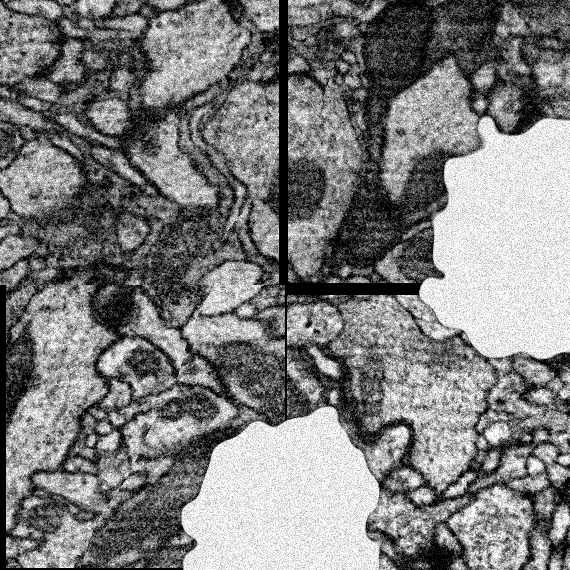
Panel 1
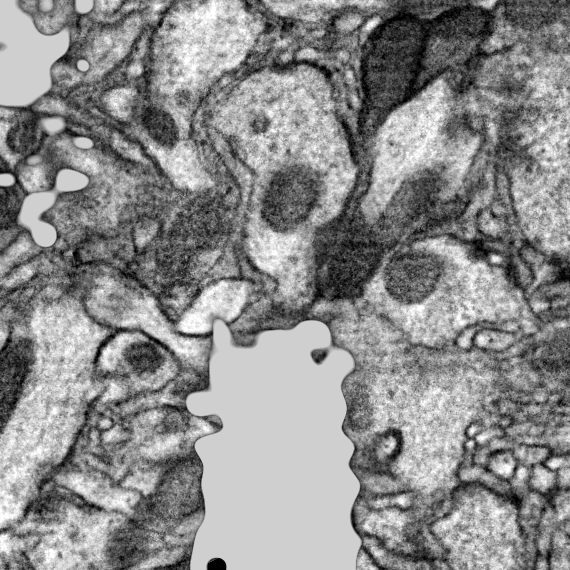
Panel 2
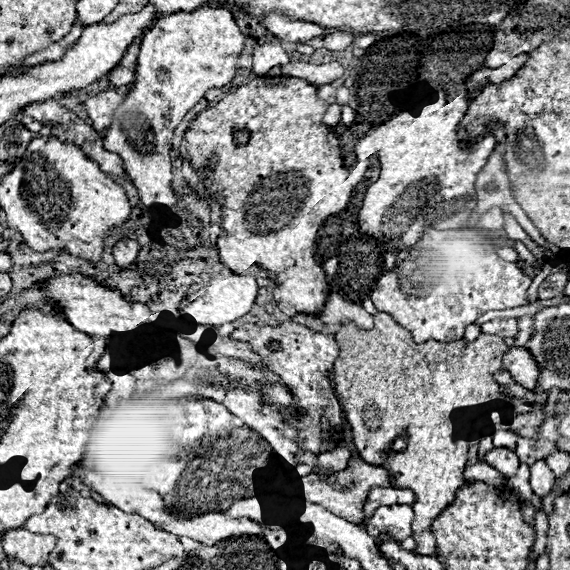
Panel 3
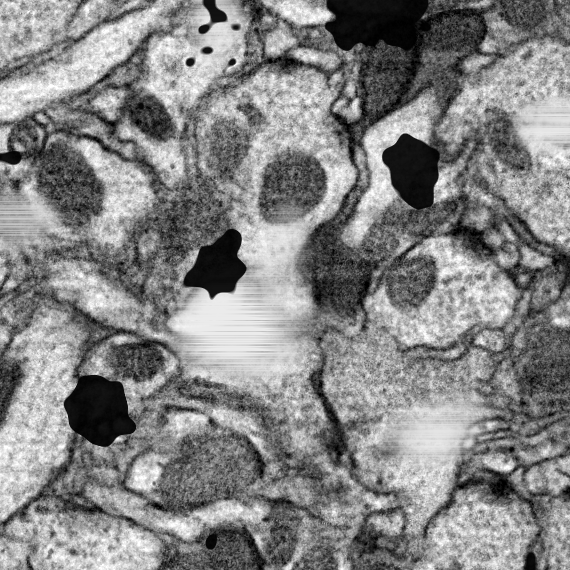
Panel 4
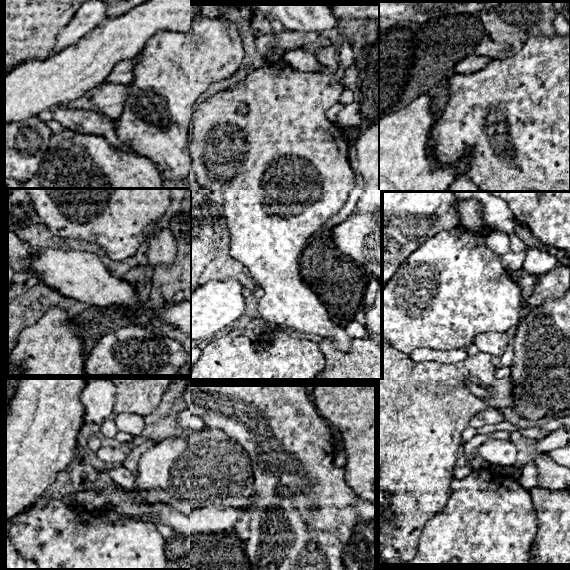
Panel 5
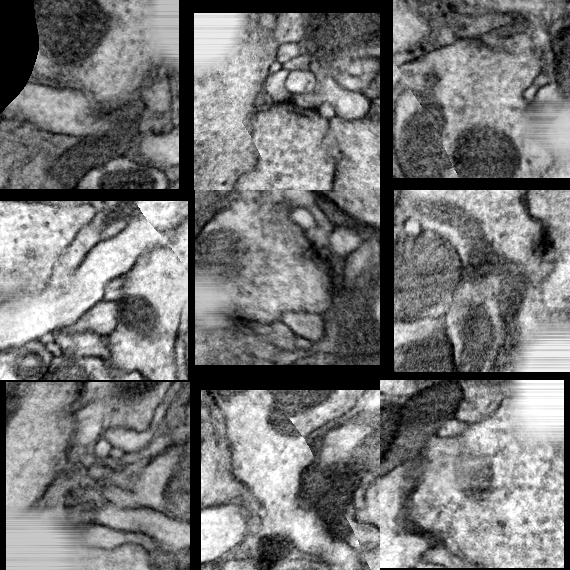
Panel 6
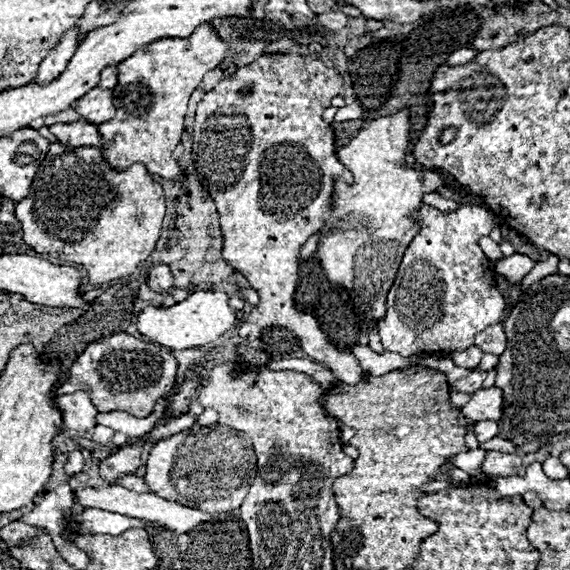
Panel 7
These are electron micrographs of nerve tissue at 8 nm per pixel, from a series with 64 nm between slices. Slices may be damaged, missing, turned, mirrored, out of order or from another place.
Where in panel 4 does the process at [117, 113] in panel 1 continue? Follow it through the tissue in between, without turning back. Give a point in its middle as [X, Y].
[110, 105]

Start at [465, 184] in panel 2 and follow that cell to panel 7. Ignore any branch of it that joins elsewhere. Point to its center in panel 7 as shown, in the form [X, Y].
[372, 224]

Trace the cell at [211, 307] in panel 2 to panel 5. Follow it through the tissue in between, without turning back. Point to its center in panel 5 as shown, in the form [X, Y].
[218, 305]

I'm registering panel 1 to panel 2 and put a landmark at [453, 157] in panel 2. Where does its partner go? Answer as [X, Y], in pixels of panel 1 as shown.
[461, 146]

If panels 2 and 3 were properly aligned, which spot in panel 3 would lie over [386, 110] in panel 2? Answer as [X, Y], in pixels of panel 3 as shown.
[380, 120]

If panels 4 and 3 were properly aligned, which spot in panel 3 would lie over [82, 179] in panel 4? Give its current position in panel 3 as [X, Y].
[61, 190]

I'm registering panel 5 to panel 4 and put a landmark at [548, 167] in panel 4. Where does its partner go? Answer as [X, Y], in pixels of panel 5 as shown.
[547, 170]

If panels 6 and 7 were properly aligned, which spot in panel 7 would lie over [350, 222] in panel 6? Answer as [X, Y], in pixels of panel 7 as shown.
[529, 246]

